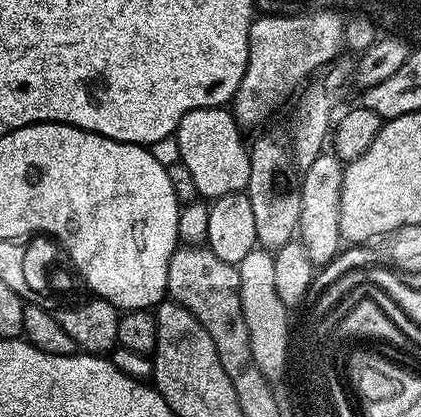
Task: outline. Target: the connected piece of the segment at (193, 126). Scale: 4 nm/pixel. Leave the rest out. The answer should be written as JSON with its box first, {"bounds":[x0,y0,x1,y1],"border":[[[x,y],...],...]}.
{"bounds":[172,107,250,199],"border":[[[226,107],[188,111],[180,119],[172,141],[178,144],[177,160],[188,167],[199,198],[213,199],[245,190],[250,178],[250,150],[247,142],[242,142],[241,131],[238,118]]]}

